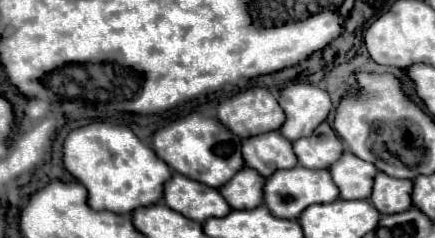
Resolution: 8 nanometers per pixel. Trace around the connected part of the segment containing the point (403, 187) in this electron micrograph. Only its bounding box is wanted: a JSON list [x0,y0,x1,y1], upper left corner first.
[371,172,411,216]

